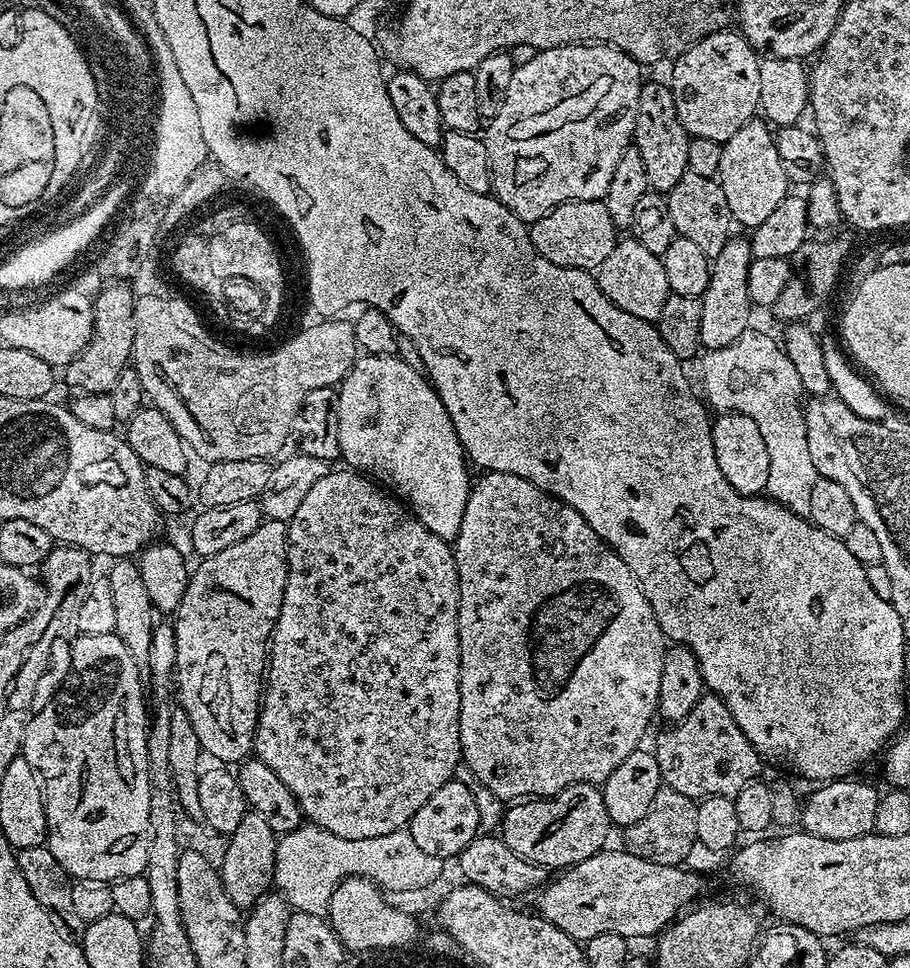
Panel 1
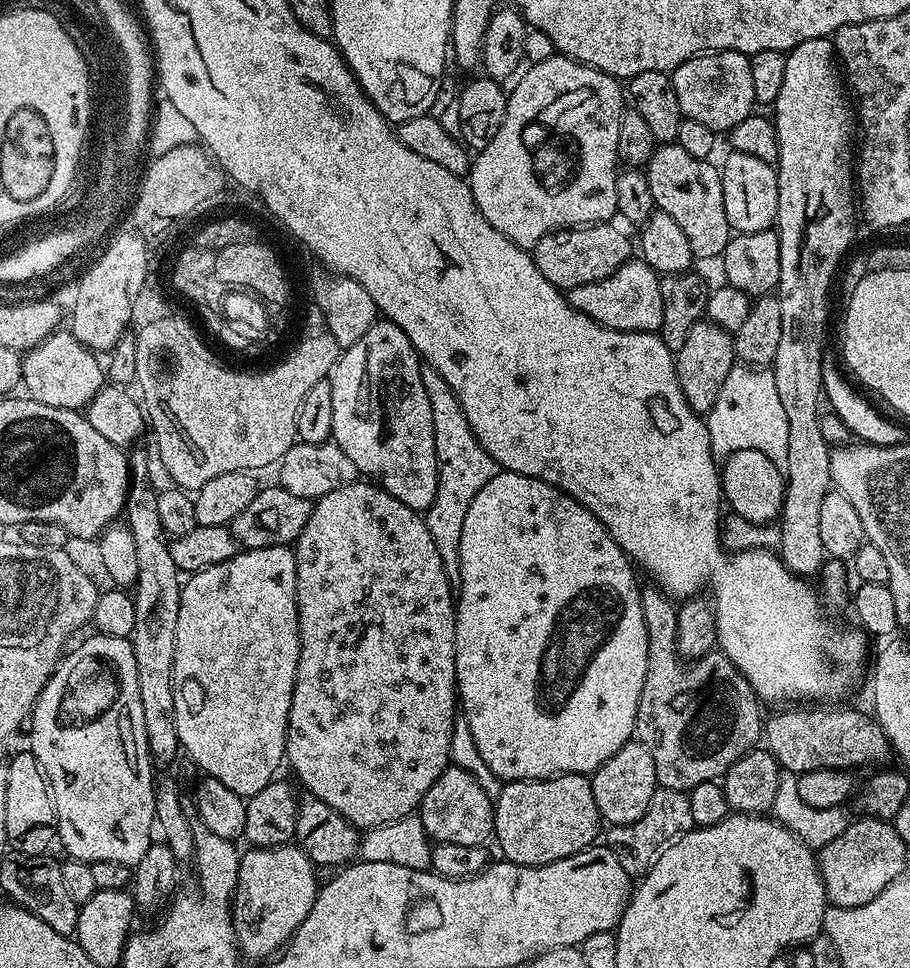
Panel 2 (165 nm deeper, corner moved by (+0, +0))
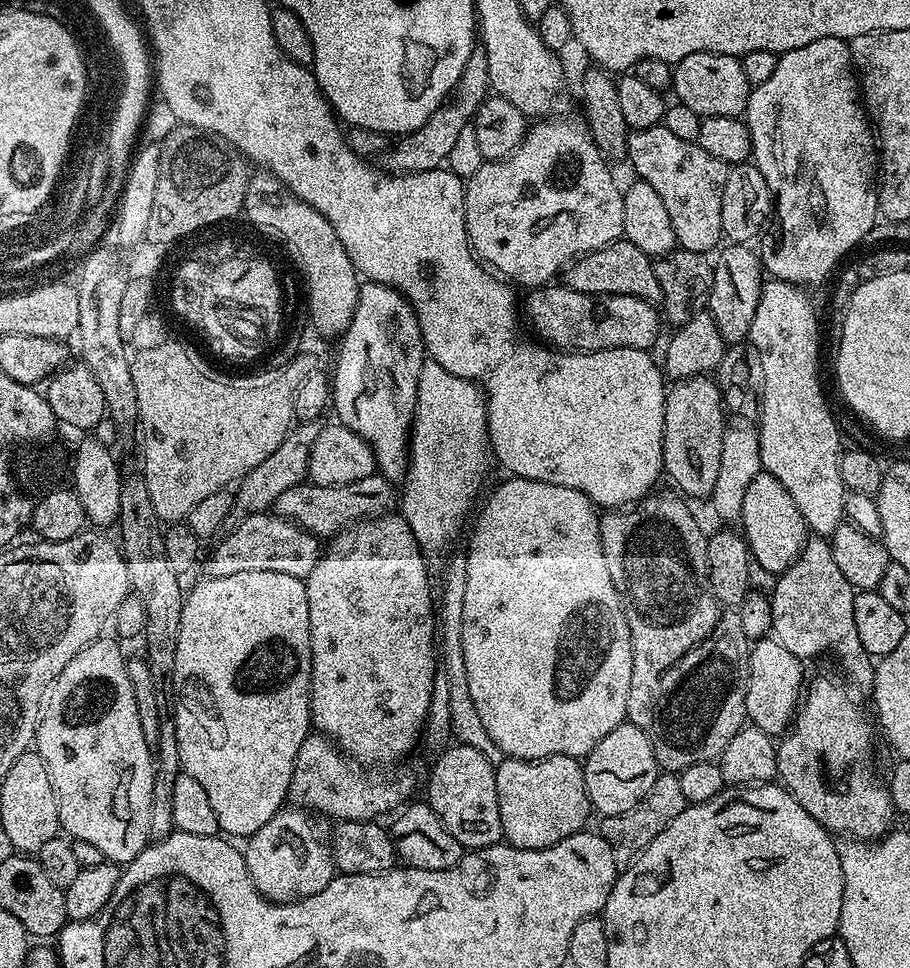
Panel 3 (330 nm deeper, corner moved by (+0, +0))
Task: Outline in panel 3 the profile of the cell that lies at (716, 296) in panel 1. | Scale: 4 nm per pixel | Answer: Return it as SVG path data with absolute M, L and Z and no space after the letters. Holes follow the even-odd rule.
M711 375L687 376L675 381L665 393L664 472L693 501L711 497L718 482L718 462L722 462L722 438L726 431L724 416L723 391Z

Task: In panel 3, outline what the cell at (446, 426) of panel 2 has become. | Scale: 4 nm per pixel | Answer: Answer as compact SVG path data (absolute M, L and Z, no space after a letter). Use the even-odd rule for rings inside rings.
M458 554L449 562L444 572L444 590L441 594L439 591L438 600L438 652L442 657L442 671L450 685L448 724L459 743L474 746L474 750L486 754L486 758L495 766L504 761L505 754L492 741L490 734L486 734L486 726L482 726L482 718L478 718L474 698L470 698L470 686L466 686L466 658L462 658L462 602L466 602L466 562L463 555Z

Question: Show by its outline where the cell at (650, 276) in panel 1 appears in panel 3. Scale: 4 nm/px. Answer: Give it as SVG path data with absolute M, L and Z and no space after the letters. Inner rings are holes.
M541 286L527 293L528 301L523 301L522 312L532 319L532 324L541 332L543 339L549 345L560 350L574 352L597 352L607 348L642 348L651 349L652 343L660 336L662 316L655 303L641 296L614 294L613 296L591 296L588 292L579 292L567 286Z

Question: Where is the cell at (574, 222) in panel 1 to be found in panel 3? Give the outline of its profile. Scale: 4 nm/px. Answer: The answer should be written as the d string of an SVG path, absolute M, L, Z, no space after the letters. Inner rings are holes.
M618 239L605 248L593 252L585 252L583 256L572 261L563 273L562 280L567 287L588 292L591 296L613 296L626 294L627 296L641 296L646 301L660 300L658 278L654 278L653 261L638 246L634 246L626 239Z

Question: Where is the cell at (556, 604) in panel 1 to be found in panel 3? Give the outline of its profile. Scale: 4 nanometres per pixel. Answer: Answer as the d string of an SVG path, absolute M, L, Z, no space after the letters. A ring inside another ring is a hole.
M504 478L500 485L488 496L476 525L472 528L472 537L468 540L468 552L464 556L466 562L466 602L462 602L462 658L466 658L466 686L470 686L470 698L474 698L474 706L478 710L478 718L482 718L482 726L486 726L486 734L503 750L505 757L514 760L541 760L547 756L574 756L587 757L588 753L610 734L619 724L625 723L628 711L626 710L626 698L630 698L630 674L632 673L632 639L630 638L630 626L626 622L624 613L624 601L619 588L614 586L610 578L610 570L606 566L606 558L602 554L602 542L600 541L601 513L592 499L578 490L570 490L570 486L554 486L550 482L538 482L537 480L521 480L519 478Z

